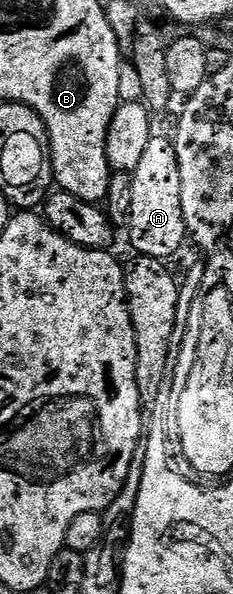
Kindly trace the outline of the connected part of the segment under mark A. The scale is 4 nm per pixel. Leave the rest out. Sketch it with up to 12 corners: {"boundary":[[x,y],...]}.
{"boundary":[[152,136],[131,175],[126,222],[139,256],[183,247],[173,138]]}

